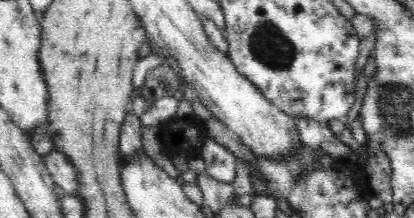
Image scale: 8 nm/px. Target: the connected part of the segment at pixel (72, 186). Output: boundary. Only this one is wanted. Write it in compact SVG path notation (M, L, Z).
M54 149L47 156L42 156L42 159L55 186L62 189L64 196L75 196L79 191L79 173L76 166L68 161L66 154Z

